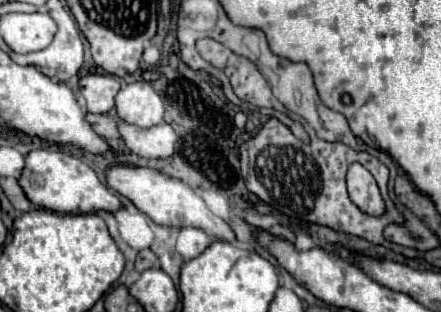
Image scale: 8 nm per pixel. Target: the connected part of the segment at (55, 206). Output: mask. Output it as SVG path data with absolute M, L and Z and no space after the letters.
M48 149L30 151L26 155L26 165L18 183L34 205L56 213L88 213L98 209L116 211L122 207L120 199L106 185L102 185L92 167L72 157L70 153L62 151L48 151Z

